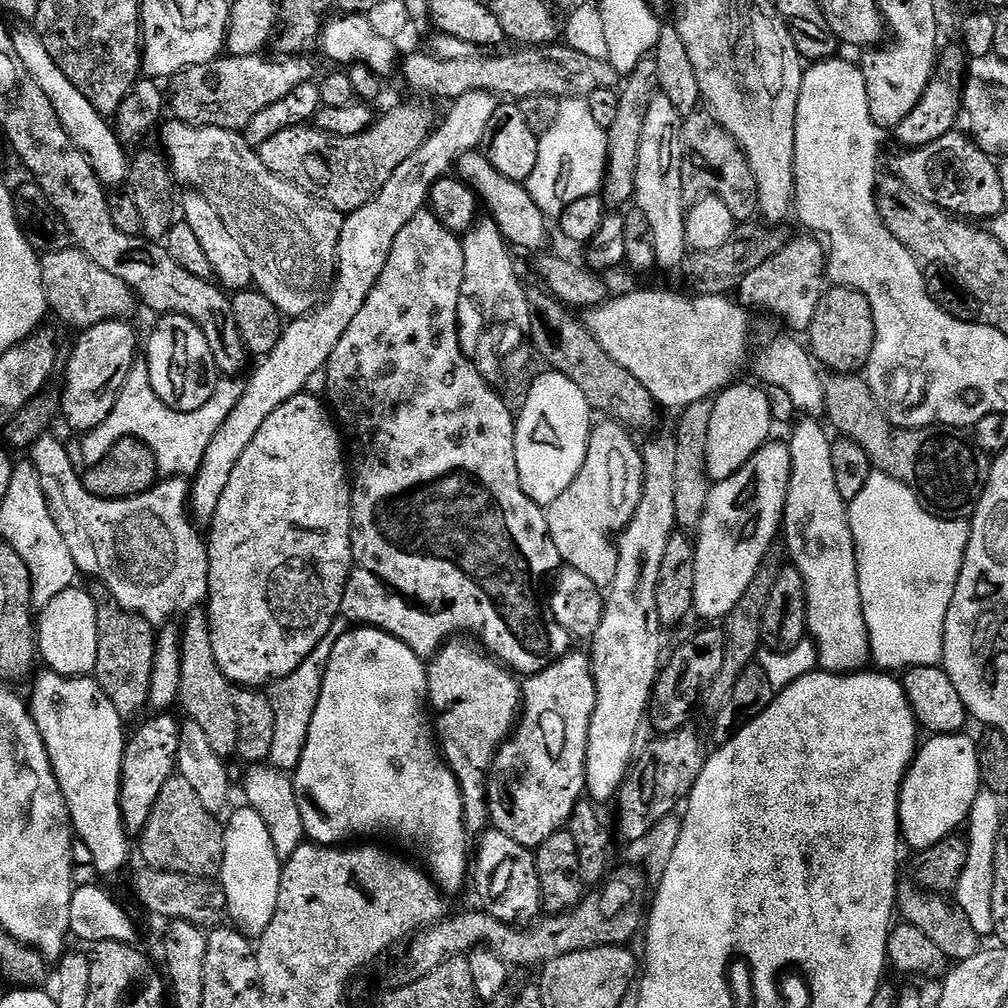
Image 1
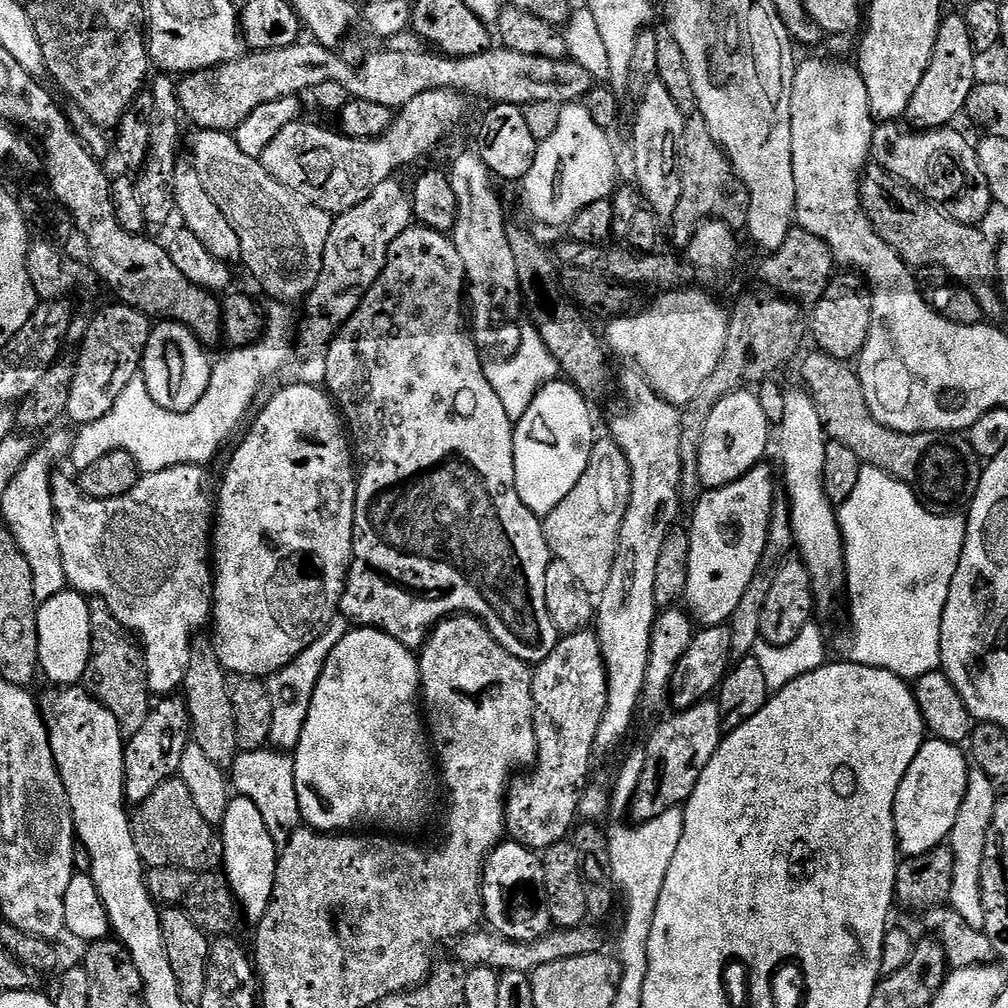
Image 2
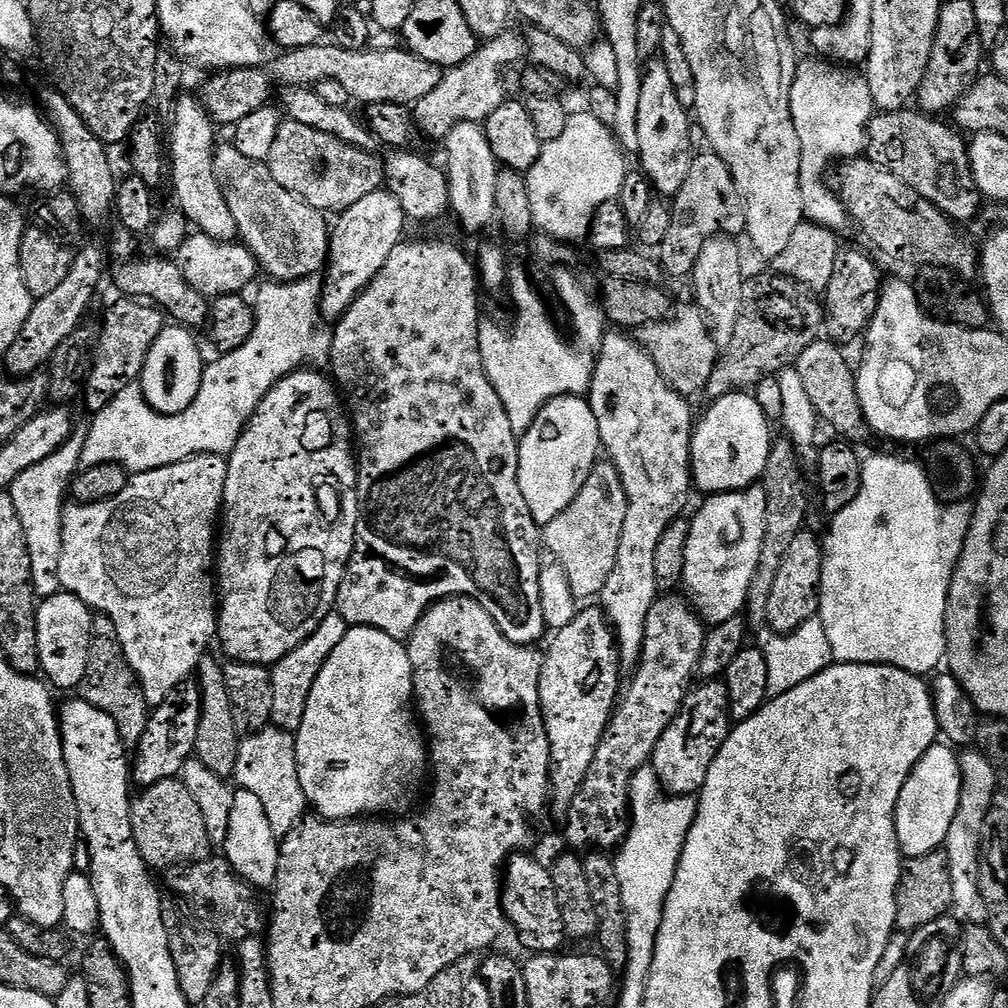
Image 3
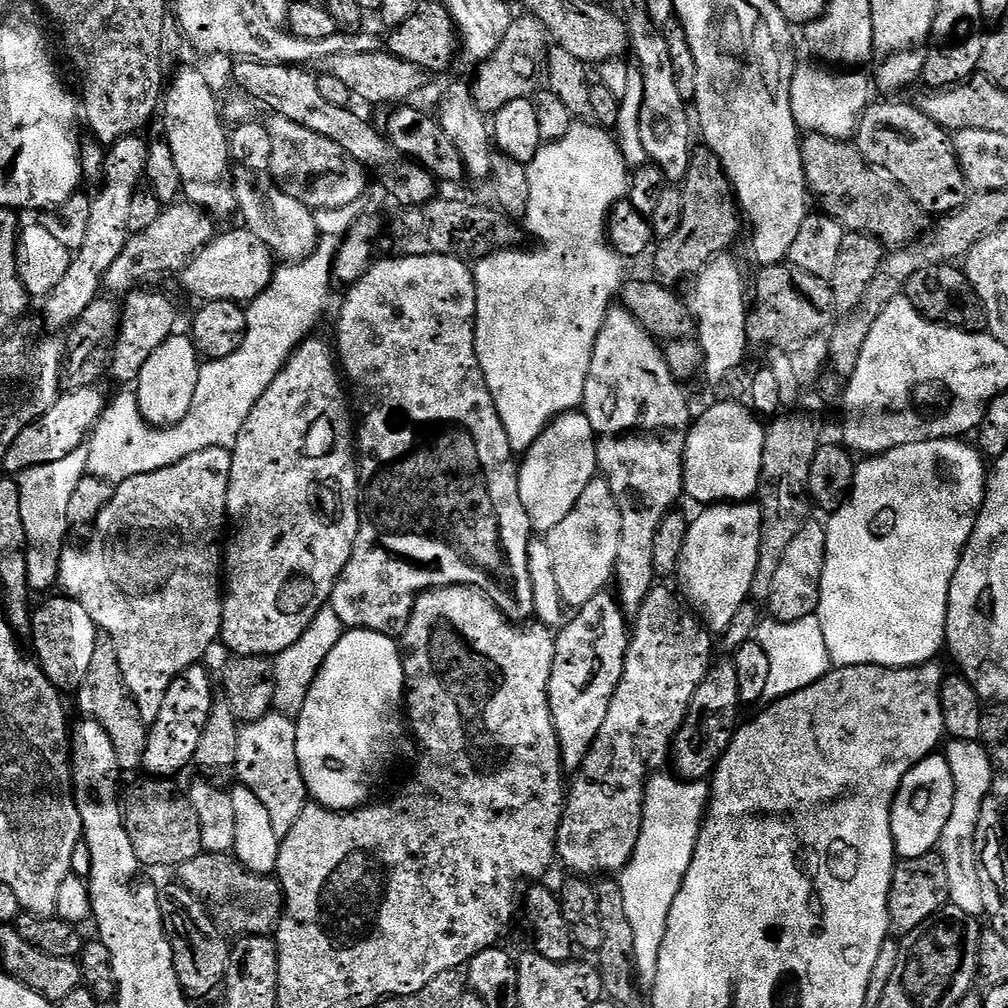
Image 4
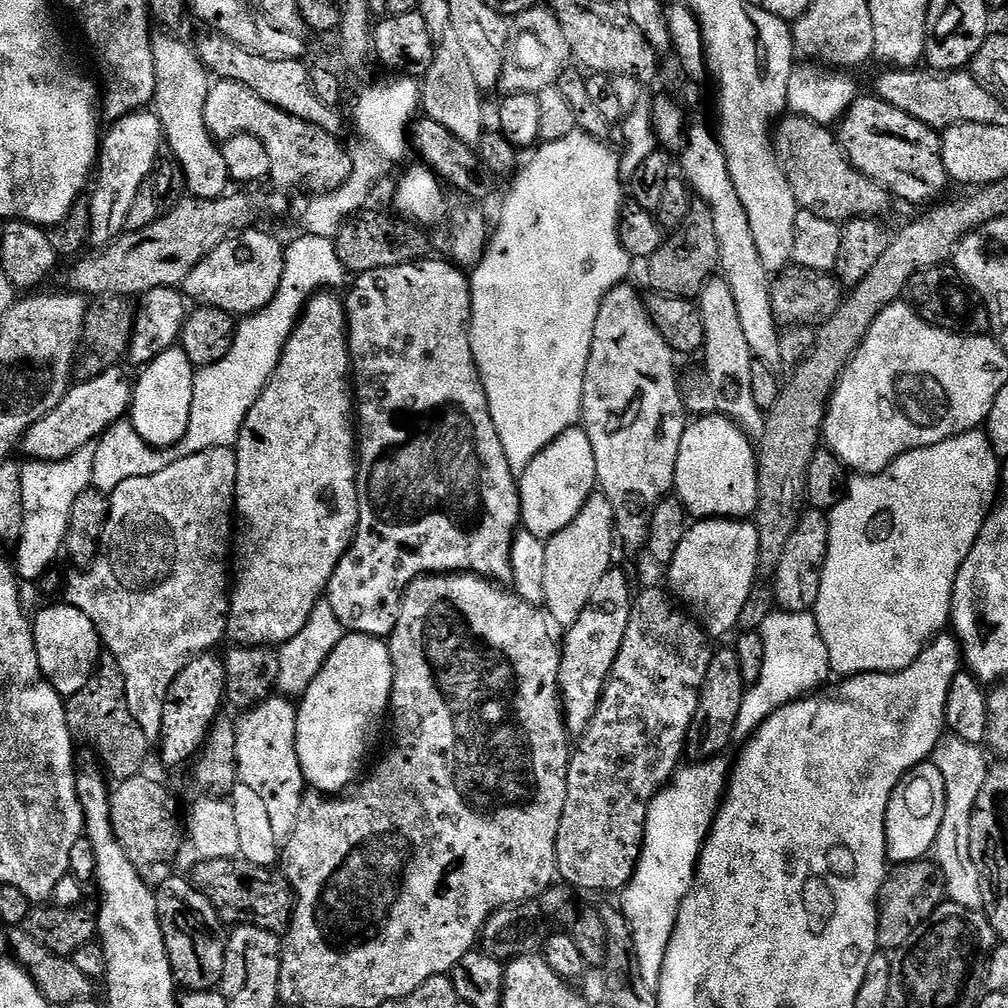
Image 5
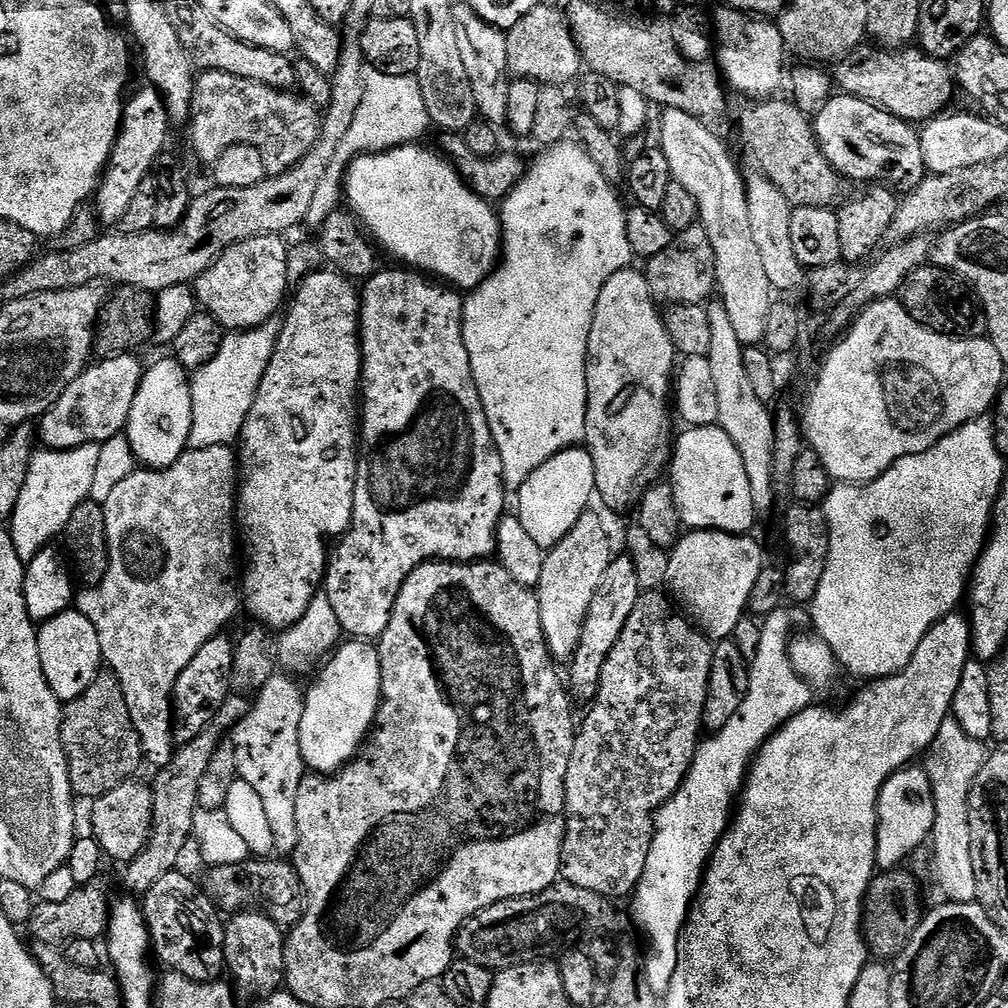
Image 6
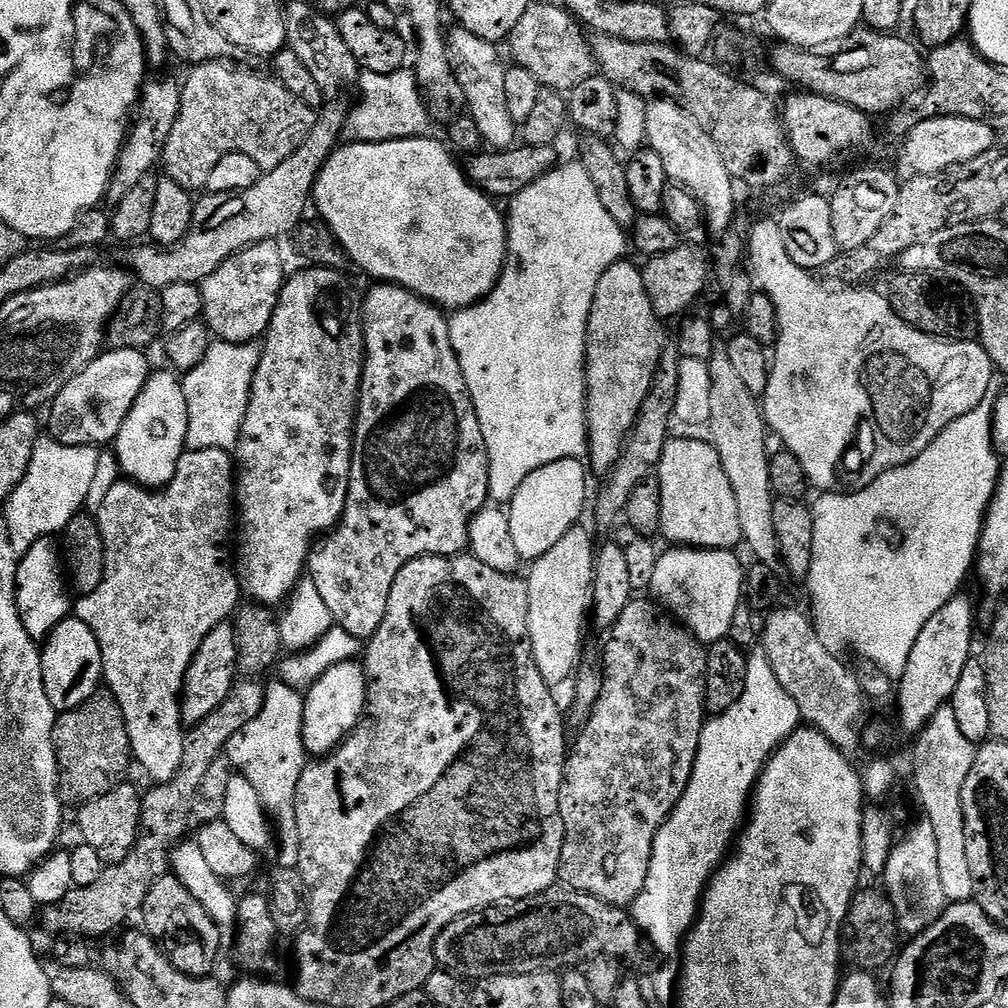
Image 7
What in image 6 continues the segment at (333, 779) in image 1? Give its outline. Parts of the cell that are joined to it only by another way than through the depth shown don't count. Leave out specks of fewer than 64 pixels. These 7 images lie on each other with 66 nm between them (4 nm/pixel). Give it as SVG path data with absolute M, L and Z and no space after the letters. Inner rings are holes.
M352 638L347 642L341 643L331 653L330 659L319 669L312 689L309 687L304 697L300 727L302 758L316 774L335 774L356 759L376 723L376 712L380 709L380 653L371 643L362 640Z

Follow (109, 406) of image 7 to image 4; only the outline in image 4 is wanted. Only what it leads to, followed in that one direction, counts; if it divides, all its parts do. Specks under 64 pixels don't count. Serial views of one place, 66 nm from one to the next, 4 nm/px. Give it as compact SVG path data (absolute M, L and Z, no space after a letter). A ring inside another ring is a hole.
M95 386L60 395L42 418L30 422L20 431L18 438L14 438L10 450L6 450L6 458L2 461L2 468L8 471L5 473L19 474L34 466L59 462L61 458L66 458L66 454L74 454L74 450L85 447L93 428L106 412L102 388Z

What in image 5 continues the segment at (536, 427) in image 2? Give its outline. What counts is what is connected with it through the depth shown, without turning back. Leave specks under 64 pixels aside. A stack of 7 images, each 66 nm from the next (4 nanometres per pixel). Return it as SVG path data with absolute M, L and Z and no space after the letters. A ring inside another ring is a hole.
M577 426L566 430L550 446L546 446L530 462L530 466L519 477L520 518L523 527L532 535L547 538L558 534L566 526L578 518L582 506L597 491L596 463L594 462L594 446L590 446L590 438L584 433L583 427Z

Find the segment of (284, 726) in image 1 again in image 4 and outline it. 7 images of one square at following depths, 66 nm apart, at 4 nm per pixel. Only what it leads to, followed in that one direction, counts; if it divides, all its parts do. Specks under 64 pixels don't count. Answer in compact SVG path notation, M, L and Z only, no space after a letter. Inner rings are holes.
M331 606L318 610L314 622L306 626L306 634L294 642L286 650L282 650L274 657L274 702L275 711L281 712L284 716L299 718L302 714L302 706L306 706L306 694L310 694L310 686L314 686L314 678L318 678L318 670L322 670L322 662L330 655L330 650L338 646L343 638L346 629L342 618L334 614Z

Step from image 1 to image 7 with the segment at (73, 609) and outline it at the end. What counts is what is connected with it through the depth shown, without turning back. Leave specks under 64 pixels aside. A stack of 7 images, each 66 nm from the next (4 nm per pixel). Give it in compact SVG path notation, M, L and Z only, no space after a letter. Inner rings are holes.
M75 618L63 620L43 641L40 654L44 681L57 713L73 712L101 691L104 678L102 650L94 630Z

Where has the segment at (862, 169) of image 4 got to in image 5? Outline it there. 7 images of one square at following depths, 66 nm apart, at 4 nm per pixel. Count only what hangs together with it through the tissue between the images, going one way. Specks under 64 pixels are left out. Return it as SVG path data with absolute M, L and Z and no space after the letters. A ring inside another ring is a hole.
M795 114L778 124L778 155L788 175L797 204L818 218L847 222L855 217L880 218L892 203L891 193L853 167L827 127Z

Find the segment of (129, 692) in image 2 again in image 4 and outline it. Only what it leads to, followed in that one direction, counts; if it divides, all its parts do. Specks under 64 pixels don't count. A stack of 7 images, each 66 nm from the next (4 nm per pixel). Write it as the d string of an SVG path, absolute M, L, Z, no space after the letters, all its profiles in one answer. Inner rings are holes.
M97 650L94 662L90 662L90 670L75 693L83 715L104 727L110 734L110 742L114 742L114 752L118 754L118 762L125 773L139 769L144 762L149 725L144 723L142 714L136 705L136 699L128 695L128 687L124 685L124 675L111 651Z

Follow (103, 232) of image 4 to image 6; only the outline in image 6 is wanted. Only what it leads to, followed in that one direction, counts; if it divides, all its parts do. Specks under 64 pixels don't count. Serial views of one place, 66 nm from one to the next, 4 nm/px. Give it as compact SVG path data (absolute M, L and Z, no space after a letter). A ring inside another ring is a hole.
M144 86L132 101L125 103L120 130L116 134L108 164L94 193L96 213L101 225L119 225L122 214L126 214L134 193L138 191L138 186L142 186L146 177L153 175L157 160L166 148L164 143L168 140L168 128L170 129L168 106L155 88Z

